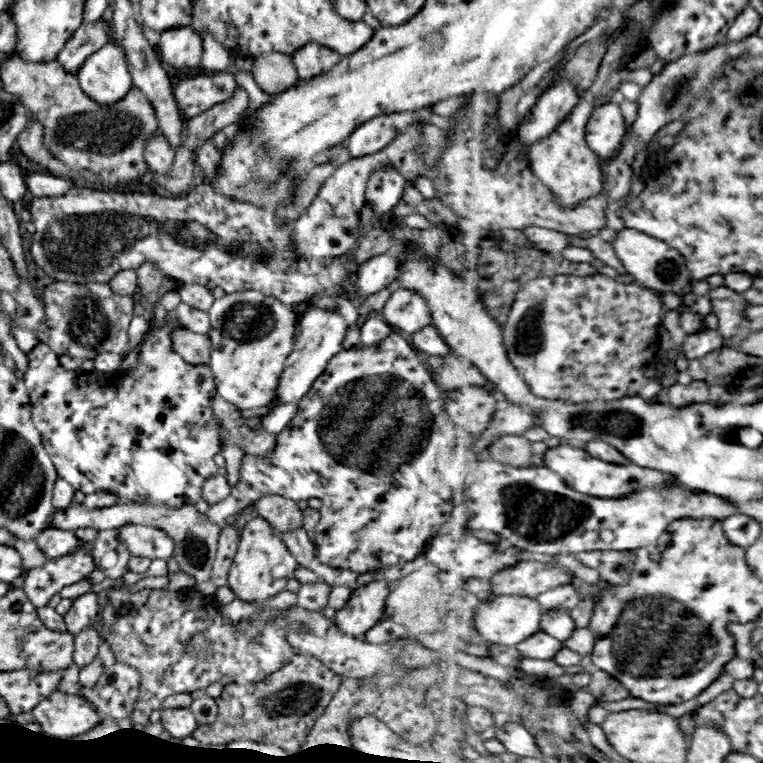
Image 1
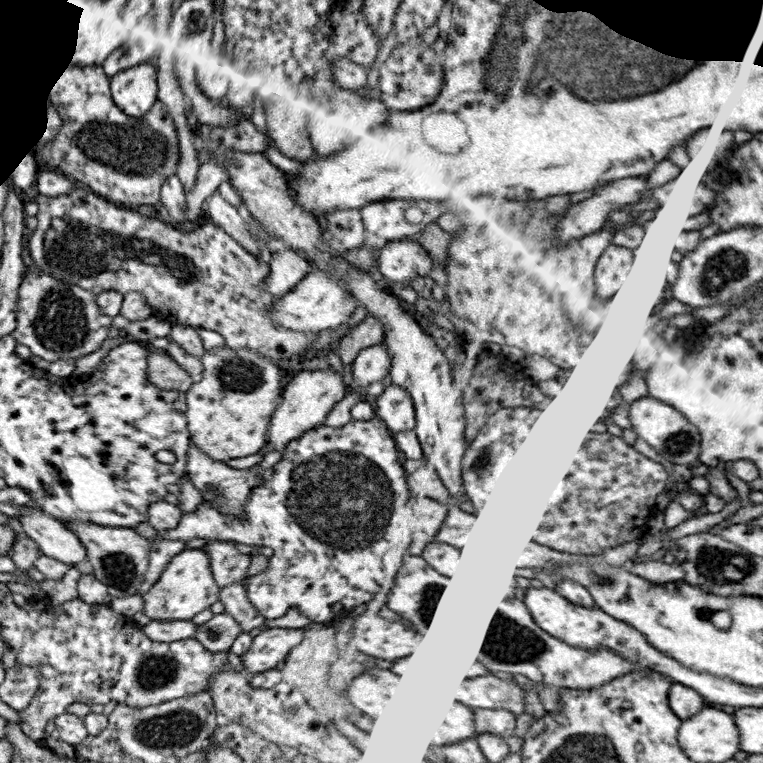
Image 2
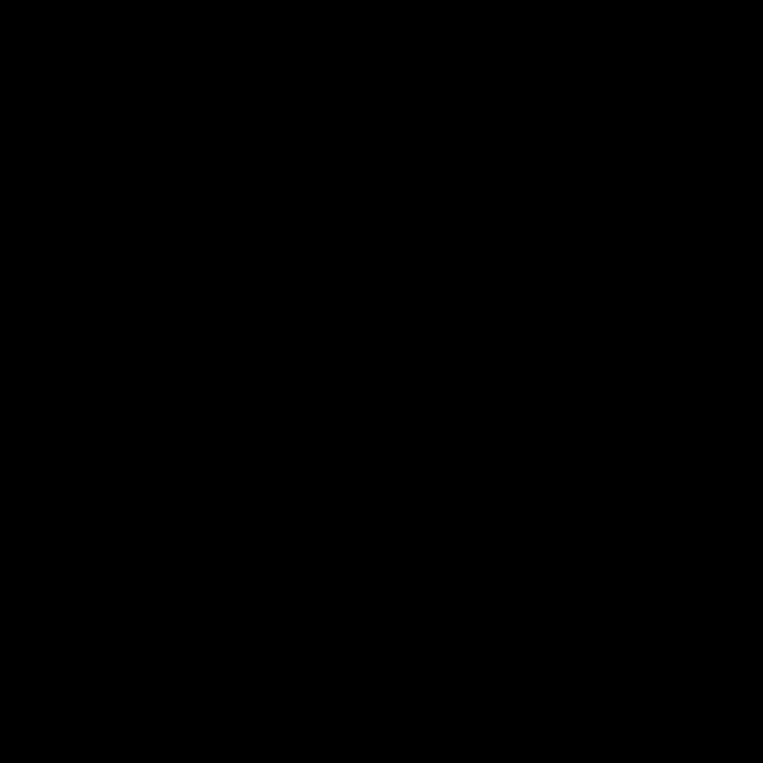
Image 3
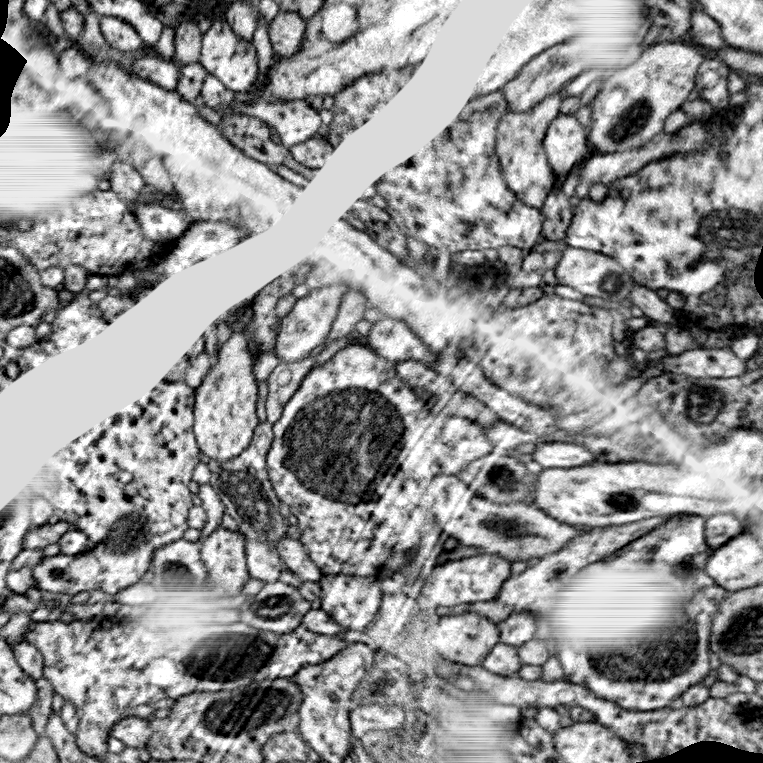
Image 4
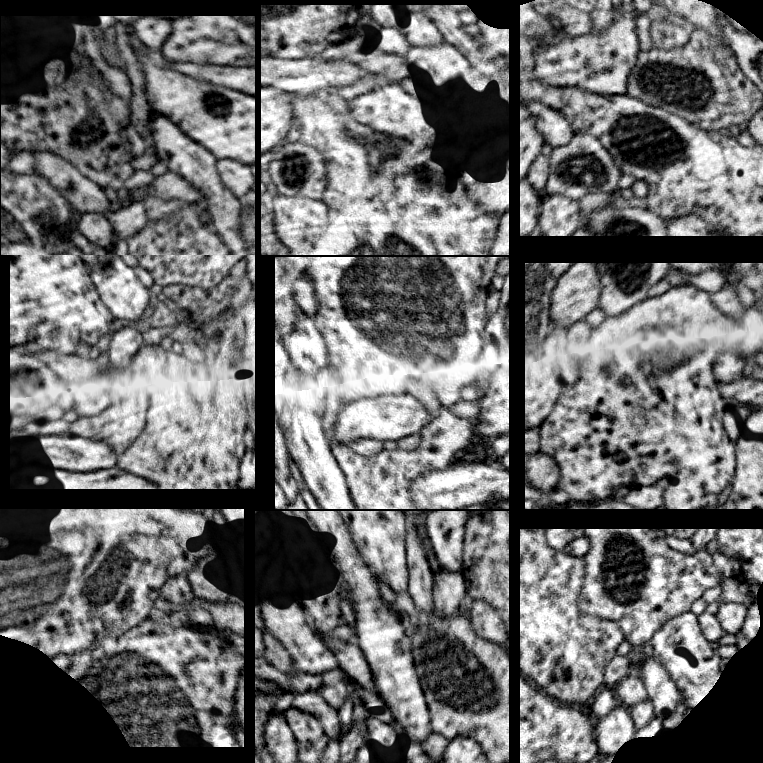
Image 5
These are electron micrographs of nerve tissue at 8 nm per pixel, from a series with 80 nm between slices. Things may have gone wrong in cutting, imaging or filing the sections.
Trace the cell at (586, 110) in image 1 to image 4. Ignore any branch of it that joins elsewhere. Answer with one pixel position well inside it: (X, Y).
(522, 150)

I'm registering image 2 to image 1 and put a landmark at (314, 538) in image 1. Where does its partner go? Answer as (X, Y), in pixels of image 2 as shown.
(247, 583)

